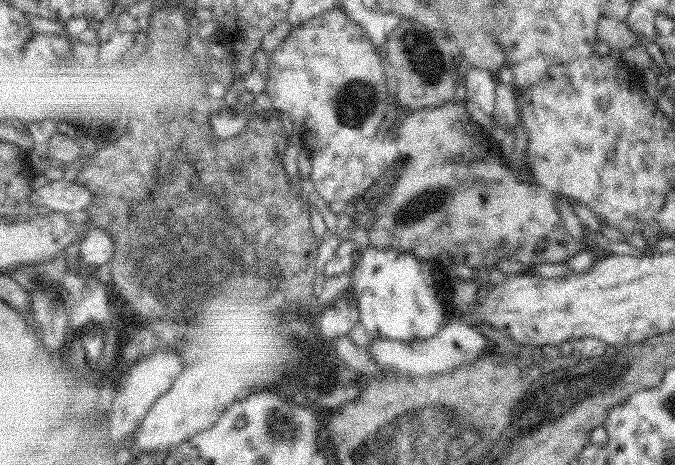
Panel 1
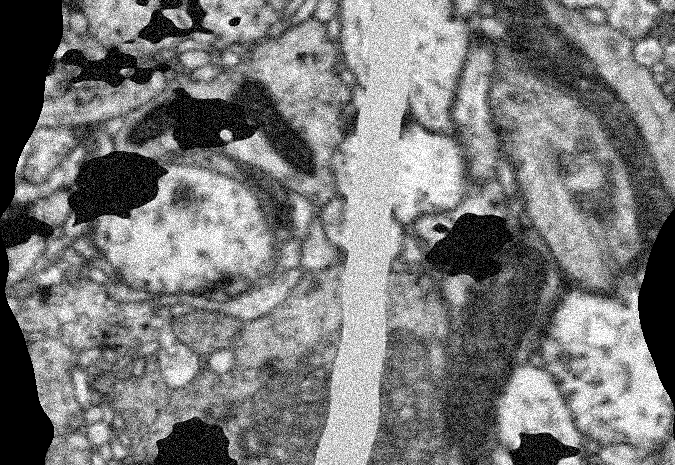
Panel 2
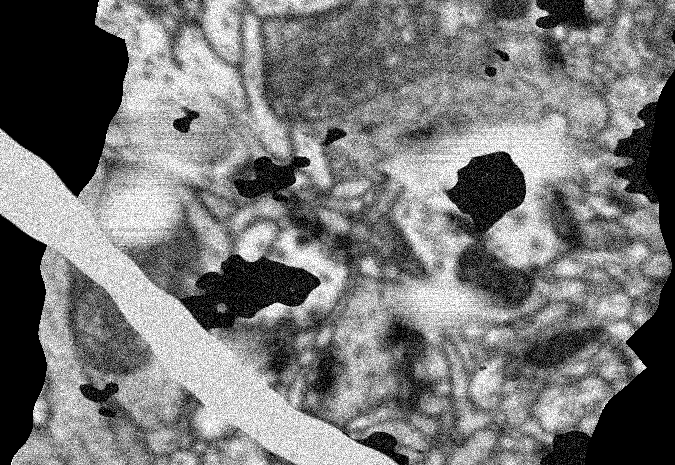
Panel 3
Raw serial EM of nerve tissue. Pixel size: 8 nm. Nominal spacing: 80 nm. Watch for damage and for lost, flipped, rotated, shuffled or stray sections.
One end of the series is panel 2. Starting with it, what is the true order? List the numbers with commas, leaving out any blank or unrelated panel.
2, 1, 3

